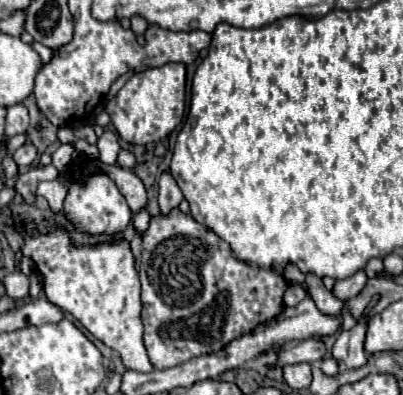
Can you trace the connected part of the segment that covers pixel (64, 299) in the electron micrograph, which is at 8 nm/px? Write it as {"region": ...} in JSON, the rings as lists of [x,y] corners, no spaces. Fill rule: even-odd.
{"region":[[[55,229],[25,241],[21,251],[31,257],[35,267],[41,271],[43,289],[51,303],[71,313],[95,339],[115,349],[127,369],[139,373],[153,371],[143,345],[139,275],[135,271],[131,249],[125,241],[117,245],[73,247],[69,235],[63,229]]]}

